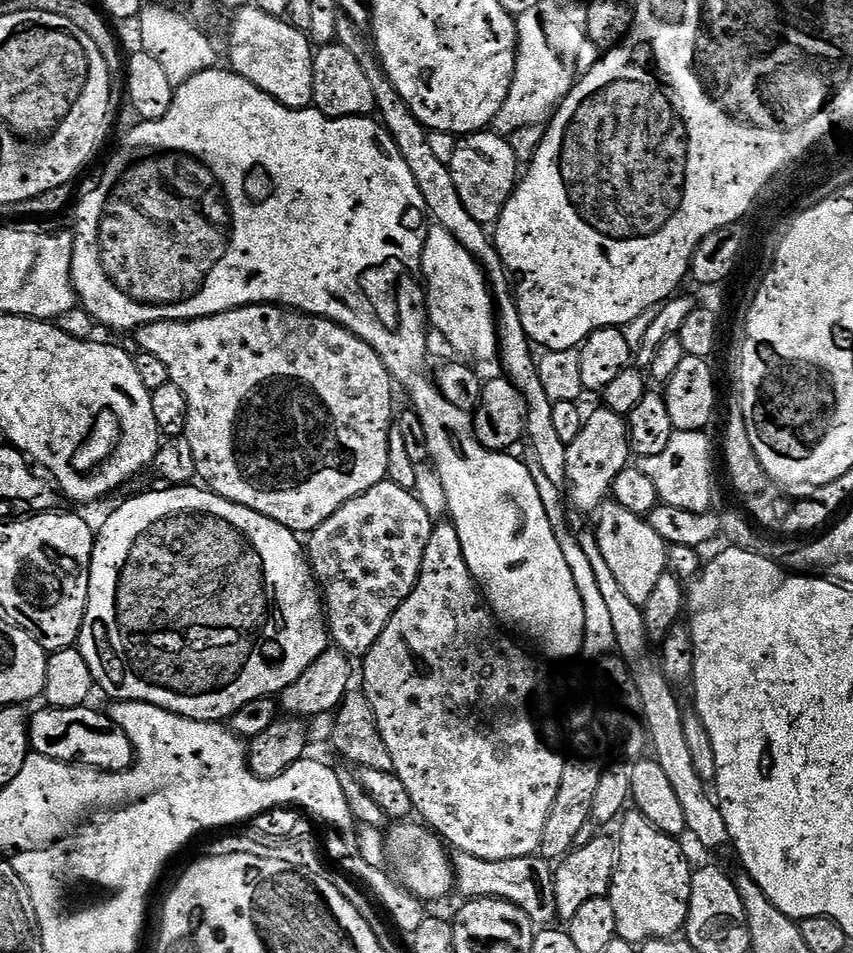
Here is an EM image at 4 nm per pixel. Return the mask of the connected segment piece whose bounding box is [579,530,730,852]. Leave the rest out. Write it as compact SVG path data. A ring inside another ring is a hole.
M581 531L579 533L580 544L583 553L590 558L591 569L594 570L596 581L598 581L599 592L603 595L607 609L611 615L611 625L614 626L614 638L616 639L615 651L619 659L624 661L634 682L638 686L640 694L640 705L642 707L643 723L650 733L650 748L654 753L654 758L658 766L662 766L662 771L666 773L666 779L670 781L670 786L674 794L678 797L678 802L682 805L682 810L686 813L686 826L690 836L693 836L698 843L710 851L716 852L719 848L728 848L730 844L730 830L726 830L726 818L722 818L722 810L716 803L709 785L698 778L698 773L694 771L694 758L690 754L690 749L686 742L686 726L684 718L685 709L680 709L680 700L676 697L677 689L666 678L663 667L660 665L660 657L657 649L651 640L648 639L646 618L643 607L634 602L618 586L618 581L614 578L614 573L610 571L610 565L606 563L606 558L602 558L602 550L598 550L595 531Z

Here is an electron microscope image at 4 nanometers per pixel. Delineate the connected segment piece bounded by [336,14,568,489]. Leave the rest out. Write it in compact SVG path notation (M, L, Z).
M342 14L338 18L336 41L345 46L346 50L350 50L350 54L361 63L362 70L365 71L370 86L373 87L379 121L387 129L389 139L395 142L397 155L404 158L407 166L410 167L410 172L414 175L418 188L422 191L422 198L426 202L431 219L442 225L467 250L469 257L477 262L488 277L489 288L493 292L493 303L497 310L497 336L500 344L498 349L499 363L502 362L505 377L519 390L528 408L525 435L536 456L537 469L546 474L552 484L563 489L568 484L568 467L566 466L566 450L568 447L555 431L553 403L542 387L539 365L535 357L532 358L532 351L534 351L532 343L525 332L525 327L522 326L519 303L515 298L513 287L512 290L510 288L509 279L511 277L504 263L501 262L491 235L489 233L487 235L487 229L474 221L474 218L467 213L466 208L462 205L462 198L458 195L458 188L454 185L451 167L438 161L438 158L435 157L434 150L431 149L429 144L427 129L414 118L412 111L406 106L405 100L388 80L384 68L380 65L379 57L371 48L363 31L354 26L354 22L350 22Z

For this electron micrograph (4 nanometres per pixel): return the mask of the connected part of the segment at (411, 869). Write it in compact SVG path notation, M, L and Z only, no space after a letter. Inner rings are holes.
M396 822L387 829L384 841L388 855L387 867L396 884L422 902L440 900L453 895L456 873L452 871L452 856L443 840L423 822Z

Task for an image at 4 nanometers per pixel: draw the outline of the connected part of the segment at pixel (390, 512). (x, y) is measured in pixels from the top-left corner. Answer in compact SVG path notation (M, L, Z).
M385 478L378 486L343 504L307 537L306 555L322 593L328 634L331 643L345 656L362 658L366 655L370 646L378 642L378 634L386 630L386 622L390 622L394 610L406 602L418 582L422 558L426 554L426 542L430 542L433 527L433 518L426 514L426 506L422 506L415 491L402 490L402 486L394 486Z

